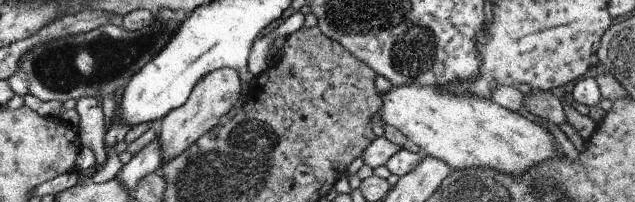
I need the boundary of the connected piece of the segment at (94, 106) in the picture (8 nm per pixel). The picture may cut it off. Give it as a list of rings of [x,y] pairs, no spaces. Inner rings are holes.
[[[91,97],[79,98],[76,100],[74,110],[78,115],[76,131],[79,142],[83,147],[91,149],[95,158],[94,165],[101,168],[107,159],[102,142],[106,129],[103,125],[101,101]]]

